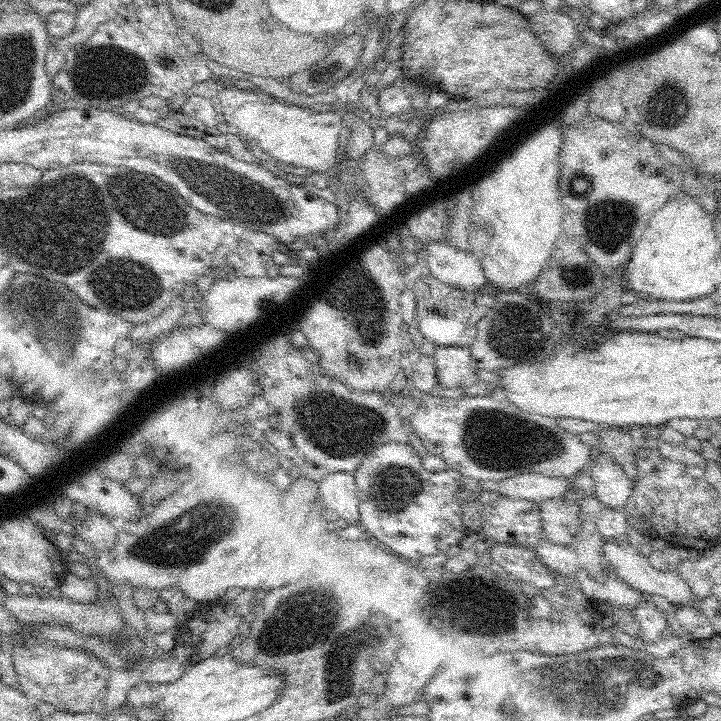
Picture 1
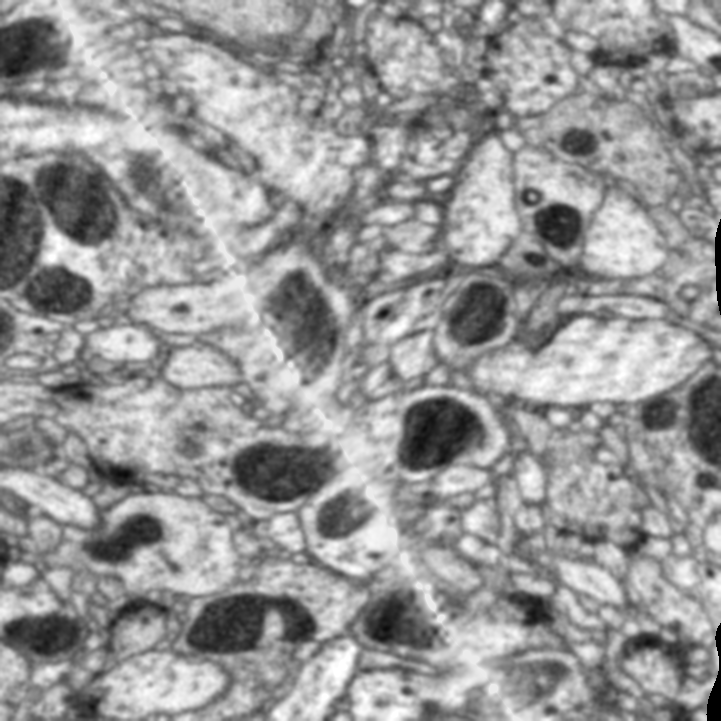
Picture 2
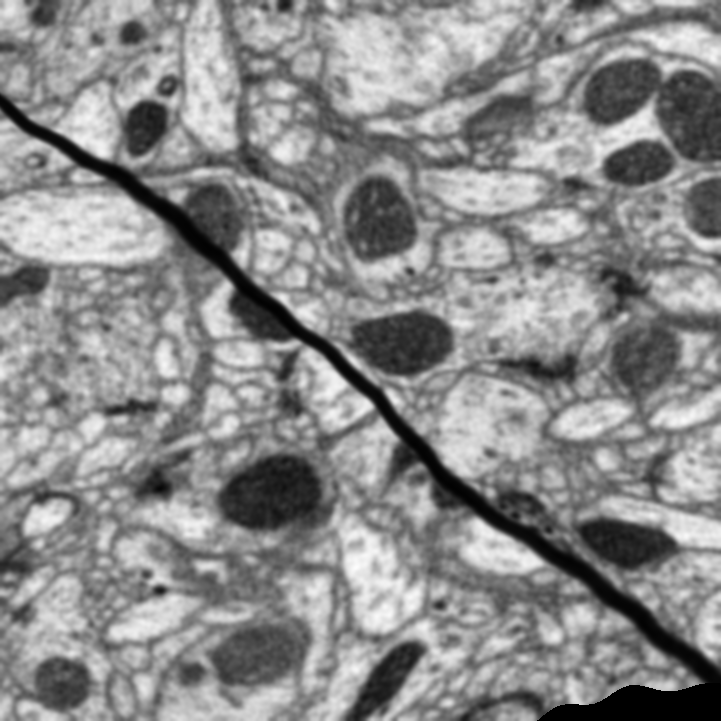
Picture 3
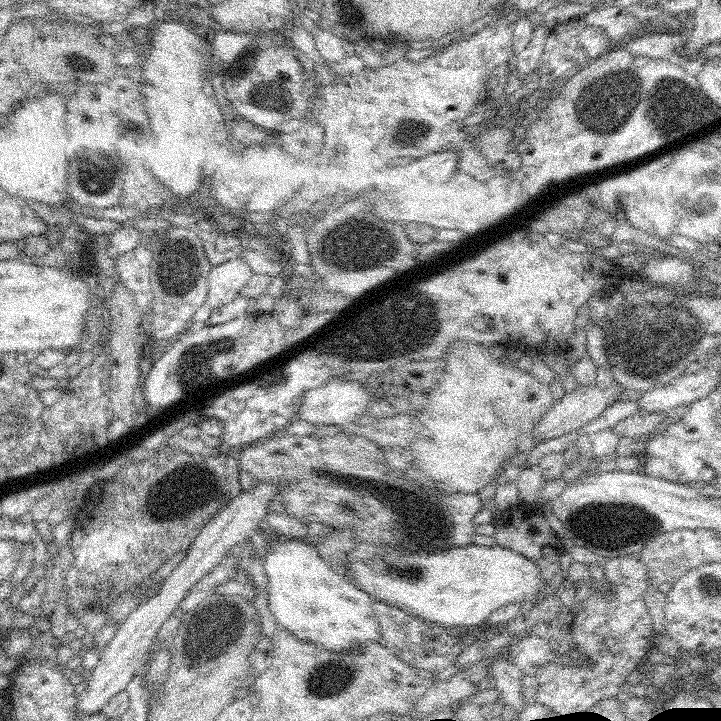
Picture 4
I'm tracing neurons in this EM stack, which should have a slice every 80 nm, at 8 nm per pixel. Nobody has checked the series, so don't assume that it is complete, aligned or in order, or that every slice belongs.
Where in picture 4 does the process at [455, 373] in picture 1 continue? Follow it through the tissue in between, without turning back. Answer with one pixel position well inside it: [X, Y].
[225, 280]

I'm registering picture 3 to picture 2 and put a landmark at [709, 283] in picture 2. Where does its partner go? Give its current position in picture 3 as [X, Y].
[16, 153]

